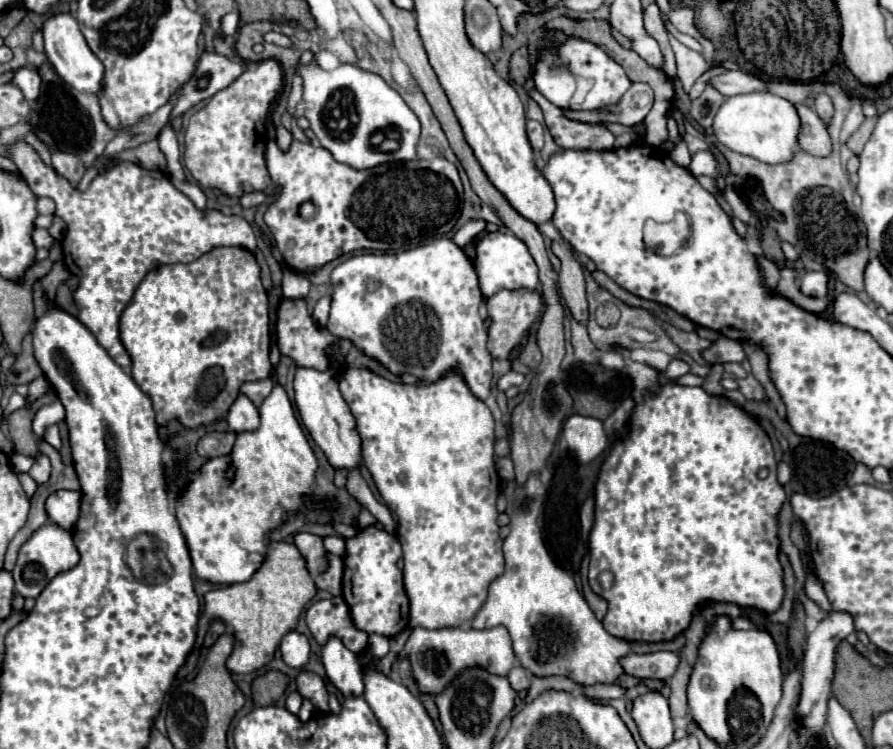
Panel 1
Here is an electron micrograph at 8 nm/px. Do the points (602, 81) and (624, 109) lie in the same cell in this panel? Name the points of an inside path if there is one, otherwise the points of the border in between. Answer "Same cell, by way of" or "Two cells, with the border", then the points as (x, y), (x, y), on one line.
Two cells, with the border (563, 110), (596, 110), (615, 105), (632, 86), (632, 82)

